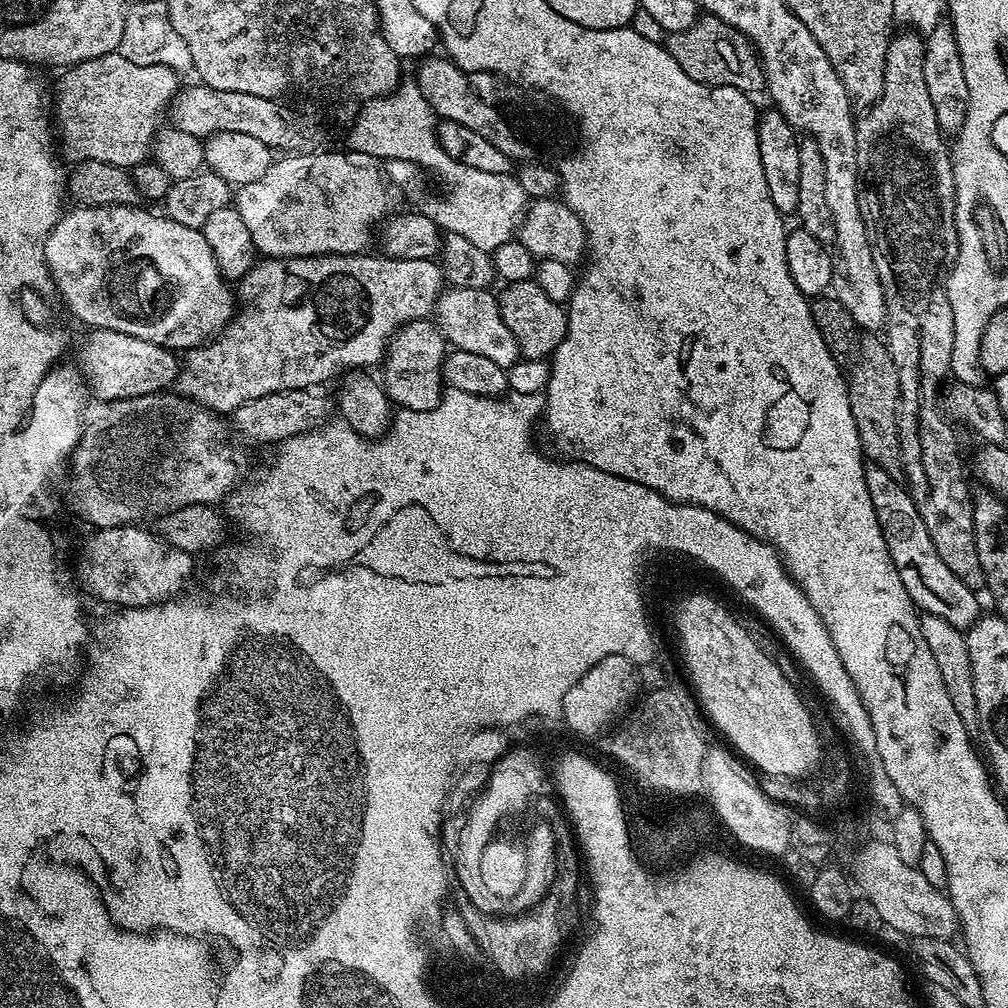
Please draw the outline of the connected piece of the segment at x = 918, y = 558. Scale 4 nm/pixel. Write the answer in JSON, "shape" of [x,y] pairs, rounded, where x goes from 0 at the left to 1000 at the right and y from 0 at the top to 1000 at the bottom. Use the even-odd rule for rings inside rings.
{"shape":[[[864,458],[858,459],[857,473],[863,486],[863,498],[871,510],[871,522],[875,522],[875,534],[879,534],[879,546],[883,546],[887,565],[891,565],[891,573],[895,573],[901,592],[914,608],[936,613],[942,621],[953,625],[963,623],[974,610],[969,584],[958,581],[943,568],[938,558],[931,554],[931,546],[927,546],[927,538],[923,538],[923,526],[919,526],[919,518],[915,518],[915,510],[911,510],[911,502],[907,502],[907,494],[900,483],[875,466],[875,462]]]}

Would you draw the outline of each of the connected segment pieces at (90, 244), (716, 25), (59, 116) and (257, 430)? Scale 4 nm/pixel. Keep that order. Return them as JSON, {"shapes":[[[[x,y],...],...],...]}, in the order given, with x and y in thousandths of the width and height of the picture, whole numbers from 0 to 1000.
{"shapes":[[[[114,202],[108,206],[88,206],[86,204],[75,204],[64,209],[58,221],[50,228],[50,232],[43,239],[44,260],[48,264],[48,272],[51,281],[56,281],[56,290],[60,293],[62,301],[67,305],[71,313],[76,313],[81,320],[87,321],[88,326],[104,325],[105,327],[117,327],[121,331],[129,331],[133,335],[141,335],[141,339],[153,339],[162,345],[172,347],[189,347],[198,341],[204,341],[207,337],[217,334],[218,329],[225,323],[236,306],[236,298],[228,287],[227,279],[222,277],[218,271],[216,260],[212,256],[212,248],[208,248],[208,240],[204,240],[201,229],[197,226],[181,224],[179,220],[171,219],[164,212],[154,214],[146,210],[143,204],[132,204],[129,202]]],[[[695,15],[685,26],[676,32],[666,33],[662,37],[663,53],[673,62],[673,65],[685,77],[693,83],[708,85],[728,85],[732,89],[749,93],[759,86],[758,67],[746,43],[730,28],[725,28],[710,16]]],[[[117,50],[101,54],[101,58],[89,58],[80,63],[70,64],[64,71],[67,72],[56,87],[56,115],[54,111],[58,147],[63,150],[64,157],[70,161],[109,161],[109,165],[128,169],[135,163],[144,162],[151,149],[151,140],[164,122],[167,105],[181,86],[176,71],[165,65],[137,65],[137,62],[129,62],[129,58]]],[[[311,383],[307,386],[284,387],[264,391],[260,395],[252,395],[229,409],[229,424],[233,428],[235,425],[246,437],[256,437],[260,440],[271,439],[270,441],[280,437],[286,437],[289,433],[316,426],[317,422],[330,412],[328,409],[331,409],[330,398],[329,401],[325,398],[321,387],[320,384]]]]}

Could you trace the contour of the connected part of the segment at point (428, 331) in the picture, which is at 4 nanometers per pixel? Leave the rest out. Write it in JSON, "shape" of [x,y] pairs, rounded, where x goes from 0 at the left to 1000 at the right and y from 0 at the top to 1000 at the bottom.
{"shape":[[[428,316],[409,317],[399,322],[386,337],[379,358],[379,382],[388,400],[406,409],[431,407],[442,385],[438,371],[441,352],[440,332]]]}

